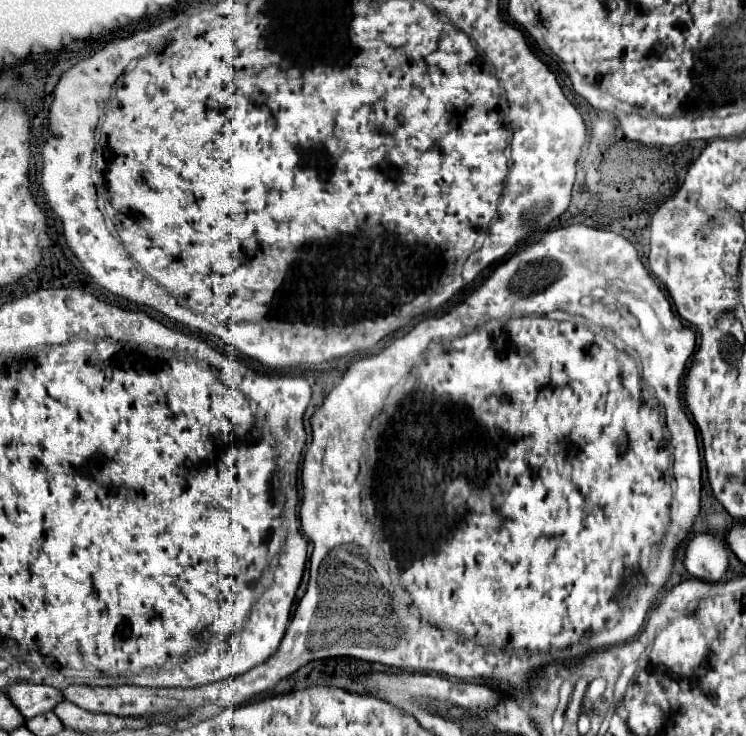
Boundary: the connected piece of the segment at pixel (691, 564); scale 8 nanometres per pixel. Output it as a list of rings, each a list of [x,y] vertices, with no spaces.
[[[694,535],[684,553],[684,565],[690,575],[702,581],[720,581],[730,565],[728,549],[716,535]]]

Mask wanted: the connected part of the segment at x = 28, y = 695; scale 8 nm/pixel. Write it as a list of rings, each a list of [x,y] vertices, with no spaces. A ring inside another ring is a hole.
[[[14,683],[12,687],[8,687],[8,699],[14,703],[24,719],[32,719],[40,713],[52,711],[64,697],[58,689],[48,685]]]

